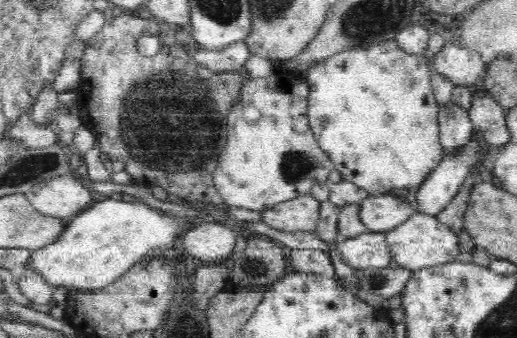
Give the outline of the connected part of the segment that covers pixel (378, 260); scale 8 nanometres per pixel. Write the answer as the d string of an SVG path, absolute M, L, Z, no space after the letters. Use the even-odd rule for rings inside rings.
M365 232L333 245L341 259L352 268L387 267L391 259L384 232Z

